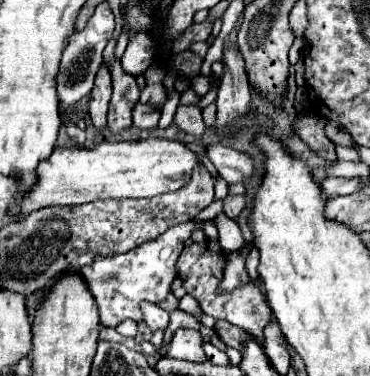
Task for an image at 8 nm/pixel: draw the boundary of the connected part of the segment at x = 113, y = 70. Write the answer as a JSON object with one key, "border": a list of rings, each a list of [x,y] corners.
{"border":[[[111,39],[103,51],[103,61],[109,67],[109,73],[113,77],[113,97],[109,105],[109,131],[123,133],[131,129],[131,113],[135,103],[139,101],[141,91],[135,83],[135,77],[125,73],[121,69],[121,63],[115,61],[113,49],[115,49],[115,39]]]}

